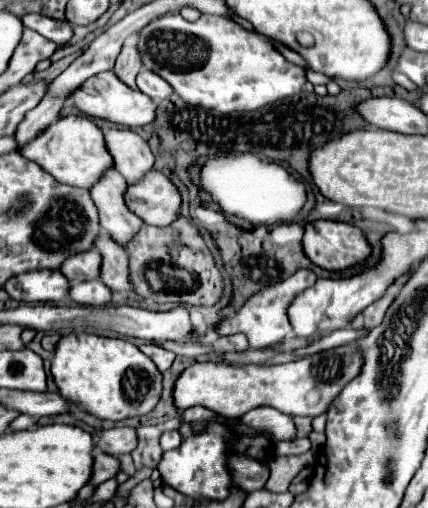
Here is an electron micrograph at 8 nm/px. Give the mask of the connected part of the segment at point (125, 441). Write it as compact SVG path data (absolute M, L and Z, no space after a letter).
M112 428L112 430L104 430L100 442L96 444L102 452L112 454L112 456L122 456L122 454L130 454L136 446L138 446L138 434L136 428Z

